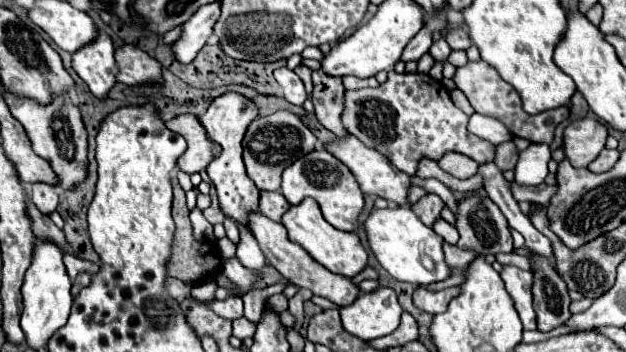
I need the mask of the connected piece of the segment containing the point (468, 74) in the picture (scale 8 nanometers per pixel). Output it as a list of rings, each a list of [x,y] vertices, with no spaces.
[[[477,61],[477,63],[467,63],[463,67],[457,69],[455,77],[453,77],[455,85],[465,93],[465,97],[469,99],[469,103],[473,105],[473,109],[481,115],[489,115],[489,117],[495,117],[499,119],[513,135],[517,137],[523,137],[531,143],[551,143],[553,141],[553,131],[555,127],[565,121],[569,117],[569,111],[559,107],[559,109],[553,109],[553,111],[545,111],[545,113],[539,113],[539,115],[529,115],[523,111],[521,107],[521,99],[519,99],[519,93],[509,85],[505,83],[499,73],[489,67],[485,61]]]

